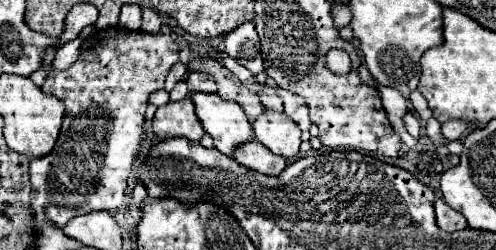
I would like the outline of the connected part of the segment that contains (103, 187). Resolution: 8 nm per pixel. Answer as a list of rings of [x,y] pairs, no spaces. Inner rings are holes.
[[[110,27],[94,31],[82,41],[80,57],[72,67],[64,71],[52,69],[48,73],[42,91],[66,103],[66,117],[54,149],[48,155],[30,161],[32,215],[36,227],[40,227],[44,221],[64,227],[76,215],[94,211],[116,213],[120,209],[128,175],[138,159],[140,141],[144,139],[144,113],[148,107],[148,97],[150,93],[164,89],[164,79],[174,63],[178,63],[178,47],[172,35],[150,35],[144,31]]]

